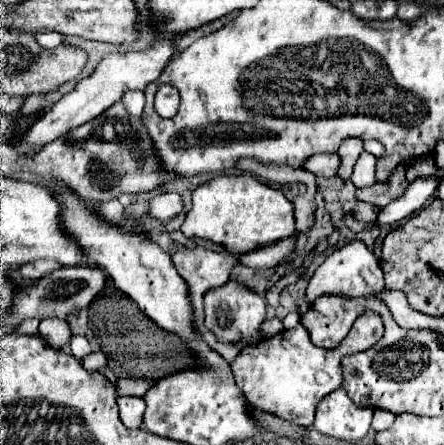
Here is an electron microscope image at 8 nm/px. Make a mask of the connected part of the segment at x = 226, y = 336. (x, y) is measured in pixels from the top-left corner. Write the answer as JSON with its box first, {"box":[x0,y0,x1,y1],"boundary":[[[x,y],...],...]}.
{"box":[204,280,266,346],"boundary":[[[228,280],[226,284],[212,288],[204,294],[204,314],[206,314],[206,328],[214,332],[220,342],[238,342],[246,340],[248,346],[262,340],[258,336],[260,322],[266,320],[266,302],[256,294],[256,290],[240,284],[236,280]]]}

